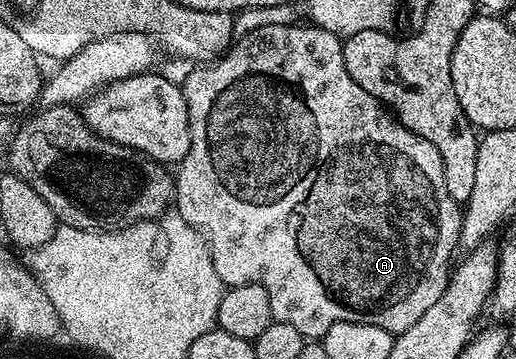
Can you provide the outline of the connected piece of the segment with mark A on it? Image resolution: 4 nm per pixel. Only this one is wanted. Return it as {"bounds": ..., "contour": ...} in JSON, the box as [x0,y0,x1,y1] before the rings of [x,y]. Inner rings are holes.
{"bounds":[176,24,463,340],"contour":[[[295,24],[256,28],[256,32],[241,35],[225,54],[205,68],[194,68],[186,82],[181,83],[182,95],[188,104],[190,147],[184,160],[176,166],[176,213],[201,234],[223,287],[260,284],[264,292],[268,292],[274,321],[292,324],[306,340],[321,340],[333,322],[376,324],[376,328],[384,328],[395,336],[412,328],[412,324],[440,300],[448,284],[462,227],[463,207],[448,196],[440,152],[428,144],[428,140],[401,126],[382,103],[348,76],[342,44],[343,39],[323,26]]]}

